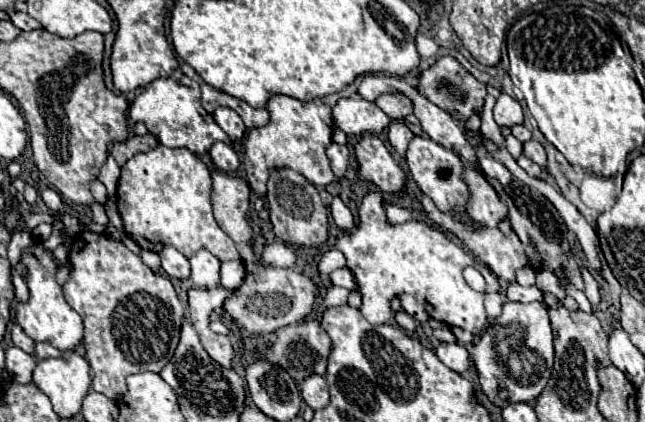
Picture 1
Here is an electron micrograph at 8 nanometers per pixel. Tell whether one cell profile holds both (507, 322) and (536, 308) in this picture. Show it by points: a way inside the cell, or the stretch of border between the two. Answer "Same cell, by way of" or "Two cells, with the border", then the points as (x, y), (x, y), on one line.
Same cell, by way of (513, 312)

